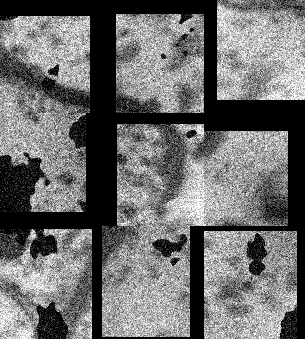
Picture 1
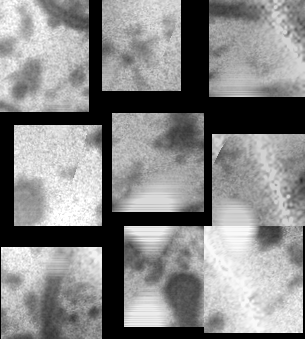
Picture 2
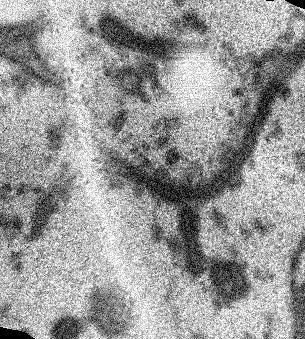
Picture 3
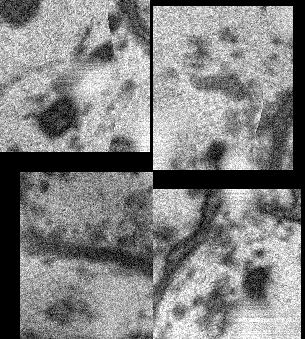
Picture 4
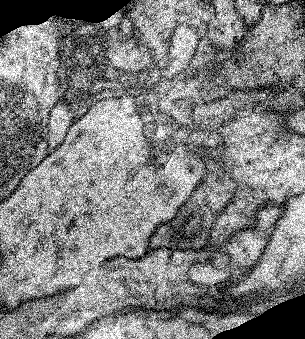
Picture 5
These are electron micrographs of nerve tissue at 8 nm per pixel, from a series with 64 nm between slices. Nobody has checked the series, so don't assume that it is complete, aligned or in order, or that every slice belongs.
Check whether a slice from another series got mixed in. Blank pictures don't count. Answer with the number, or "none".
5

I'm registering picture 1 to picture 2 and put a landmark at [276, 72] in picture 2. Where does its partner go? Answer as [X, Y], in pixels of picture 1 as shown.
[32, 22]

